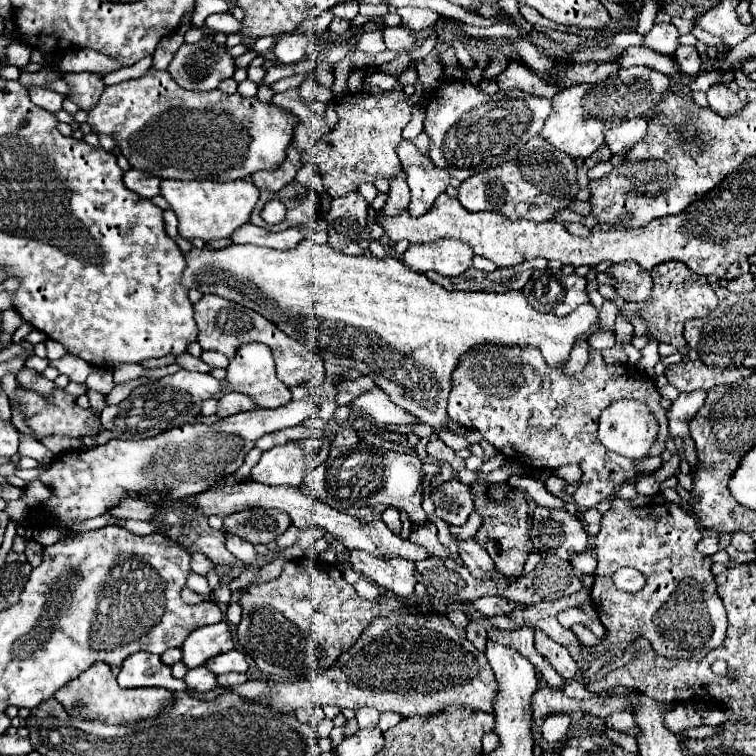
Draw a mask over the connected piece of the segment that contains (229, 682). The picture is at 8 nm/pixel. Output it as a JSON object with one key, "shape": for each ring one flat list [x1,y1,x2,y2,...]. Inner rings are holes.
{"shape":[[226,673,226,675,218,677,218,683,220,683,222,687,232,687,232,685,242,685,242,683,246,683,246,681,248,681,246,673]]}

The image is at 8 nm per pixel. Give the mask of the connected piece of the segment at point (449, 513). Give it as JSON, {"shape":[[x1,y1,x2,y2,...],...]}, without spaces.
{"shape":[[456,479,438,485,432,491,432,501,436,505,436,515,448,525,464,525,474,511,474,493,470,485]]}

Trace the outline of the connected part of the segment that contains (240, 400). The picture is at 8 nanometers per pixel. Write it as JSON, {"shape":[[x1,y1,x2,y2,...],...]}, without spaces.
{"shape":[[230,391,218,401,218,413,216,415,230,417,230,415,236,415,236,413,242,413,242,411,250,411,250,409,256,409,256,403,248,395]]}

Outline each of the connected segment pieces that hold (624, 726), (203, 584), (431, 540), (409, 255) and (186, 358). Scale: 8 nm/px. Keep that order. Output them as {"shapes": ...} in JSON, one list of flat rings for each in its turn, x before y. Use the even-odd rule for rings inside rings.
{"shapes":[[[616,711,610,717,606,717,606,727,628,733,628,735,636,735,638,729,634,725,634,717,630,711]],[[191,572,188,576,186,586,202,596,207,596,210,594,210,589,206,578,194,572]],[[426,521,426,523,422,523,422,525,414,525,414,527,412,527,412,531,410,531,410,541,424,547,424,549,426,549,428,553,432,553,432,555,446,559,446,557,450,557,450,553,446,551,446,547,439,541,437,532,436,526]],[[442,239,434,245,410,245,402,261,418,273,436,271,446,277,458,277,472,265,472,257,474,253,468,243,460,239]],[[182,353,176,357,176,363,184,369,190,369,190,371,212,371,206,363,202,363,202,359,198,357,192,357,190,353]]]}

